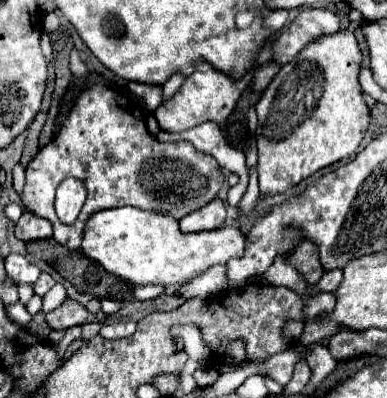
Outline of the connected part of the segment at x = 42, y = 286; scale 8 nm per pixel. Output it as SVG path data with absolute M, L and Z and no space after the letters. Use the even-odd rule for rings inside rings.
M41 273L41 277L33 285L33 291L35 295L45 295L53 285L55 285L55 279L49 273Z

